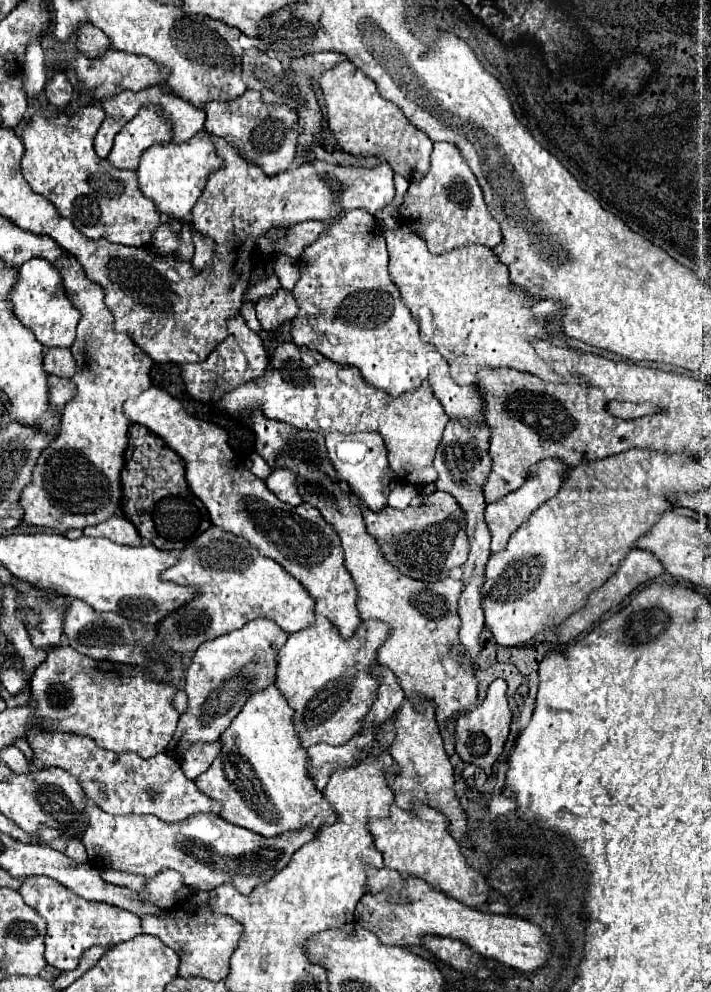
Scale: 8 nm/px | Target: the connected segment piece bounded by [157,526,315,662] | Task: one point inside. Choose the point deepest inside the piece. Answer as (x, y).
(236, 584)

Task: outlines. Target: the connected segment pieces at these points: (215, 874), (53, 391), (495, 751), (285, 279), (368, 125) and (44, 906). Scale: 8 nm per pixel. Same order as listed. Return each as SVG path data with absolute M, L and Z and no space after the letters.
M87 804L89 828L83 836L88 861L99 868L113 868L127 874L157 876L165 868L177 870L183 882L195 890L207 892L221 884L233 884L241 894L249 894L257 884L271 880L281 872L293 852L313 838L313 830L287 832L275 838L259 836L251 830L233 826L219 814L199 812L181 822L167 824L155 816L111 816L99 806Z
M49 374L49 404L51 410L61 414L65 404L75 396L75 386L67 378L57 378Z
M495 680L489 690L487 690L487 698L473 708L467 714L461 714L457 718L457 726L455 726L455 740L457 740L457 754L461 756L463 762L467 764L475 764L479 768L483 768L485 772L489 772L495 764L495 760L499 758L499 754L503 752L503 746L507 742L509 736L509 724L511 724L511 708L507 704L505 698L507 692L507 682L505 680Z
M283 256L277 276L279 276L281 288L283 290L291 290L299 280L299 268L297 268L297 264L293 264L293 260L289 256Z
M345 60L319 76L319 86L327 104L329 128L339 146L355 156L383 156L391 168L409 182L421 180L429 172L429 156L433 142L419 132L403 112L389 100L381 98L377 86L353 62Z
M31 876L21 886L19 894L23 900L47 922L45 936L45 960L57 970L75 970L79 964L79 956L91 946L109 946L131 940L141 934L141 918L103 902L89 902L79 898L69 888L63 888L57 880L47 876Z

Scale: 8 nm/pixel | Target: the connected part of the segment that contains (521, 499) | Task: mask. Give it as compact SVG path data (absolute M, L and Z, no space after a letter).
M543 458L543 460L539 460L535 464L535 476L529 476L521 488L517 488L515 492L507 494L503 500L487 504L485 520L487 520L489 530L491 530L491 552L503 550L503 546L507 544L511 534L519 528L519 524L523 524L529 518L529 514L535 508L539 508L539 504L543 504L545 500L553 498L559 492L561 484L563 484L563 472L567 472L567 464L563 464L563 460L559 460L559 458Z

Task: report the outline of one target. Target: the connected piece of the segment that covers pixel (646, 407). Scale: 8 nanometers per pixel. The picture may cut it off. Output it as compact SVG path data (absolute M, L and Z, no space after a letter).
M613 402L607 406L607 410L621 420L633 420L639 416L647 416L649 412L659 412L657 408L651 408L651 404L629 404L629 402Z

